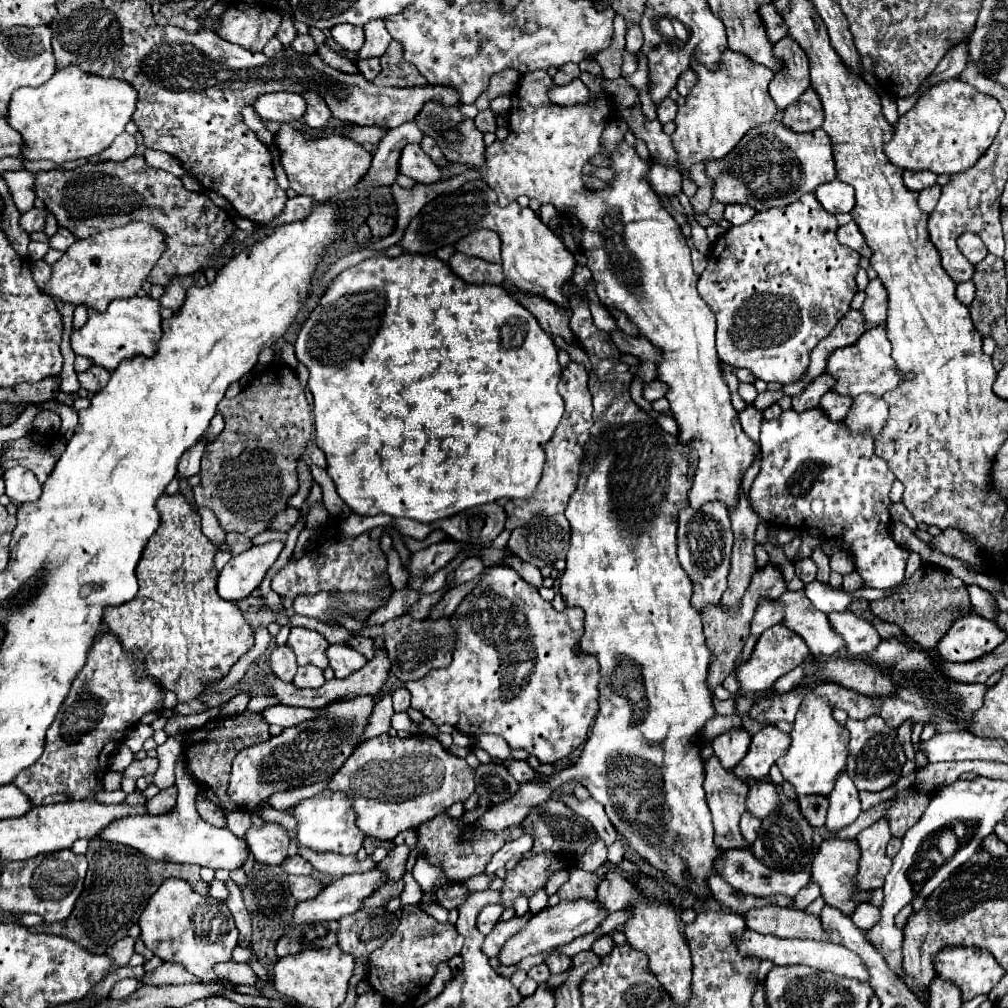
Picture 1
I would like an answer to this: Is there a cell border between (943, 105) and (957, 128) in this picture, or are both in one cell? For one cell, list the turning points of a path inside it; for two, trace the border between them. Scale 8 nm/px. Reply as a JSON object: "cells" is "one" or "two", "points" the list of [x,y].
{"cells":"one","points":[[948,118]]}

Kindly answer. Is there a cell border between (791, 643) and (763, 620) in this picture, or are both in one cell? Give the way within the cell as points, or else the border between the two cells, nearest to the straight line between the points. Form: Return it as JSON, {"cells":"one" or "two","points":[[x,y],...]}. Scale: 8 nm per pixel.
{"cells":"two","points":[[740,662],[751,658],[755,645],[763,631],[782,623]]}

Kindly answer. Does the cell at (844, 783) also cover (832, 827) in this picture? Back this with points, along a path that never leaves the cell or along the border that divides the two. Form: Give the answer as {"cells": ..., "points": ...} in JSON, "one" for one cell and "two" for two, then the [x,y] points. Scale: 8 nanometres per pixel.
{"cells":"one","points":[[836,805]]}

